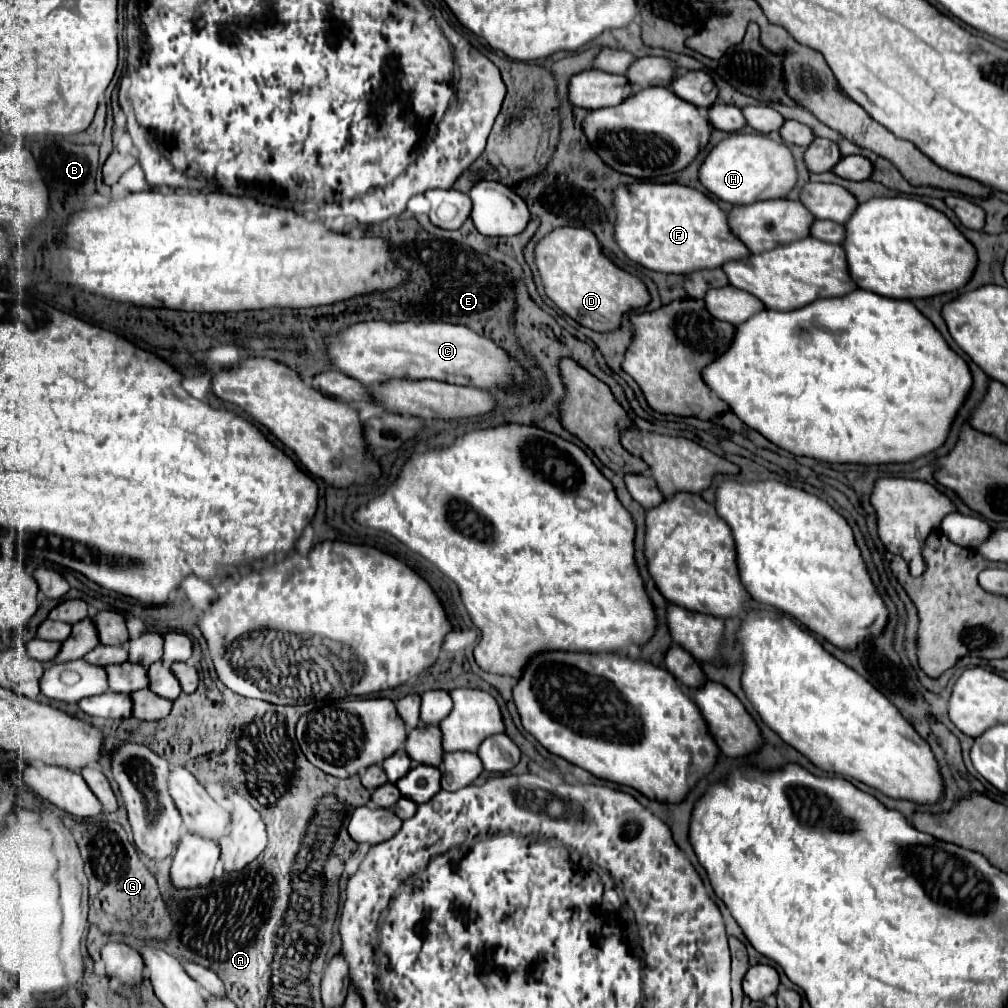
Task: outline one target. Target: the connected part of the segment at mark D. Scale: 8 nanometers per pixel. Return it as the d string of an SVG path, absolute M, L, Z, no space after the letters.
M565 226L549 232L535 246L535 264L549 300L575 322L595 332L615 330L625 312L649 304L645 284L607 260L593 232L585 228Z

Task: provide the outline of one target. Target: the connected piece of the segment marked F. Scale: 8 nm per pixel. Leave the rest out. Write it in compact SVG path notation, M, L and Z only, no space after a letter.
M635 180L633 184L621 184L613 188L613 208L615 208L615 242L623 250L623 254L649 268L655 272L665 272L665 274L687 274L691 270L701 270L701 268L719 268L729 260L737 260L749 254L745 244L737 240L729 226L727 226L727 212L723 212L711 198L705 194L681 186L681 184L657 184L657 182L647 182L647 180Z

